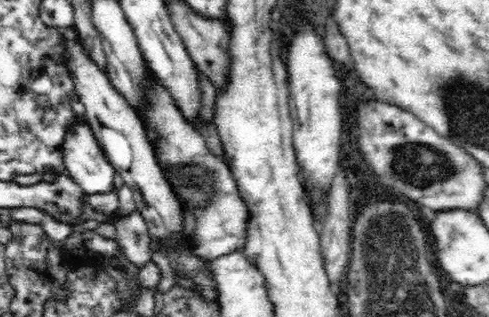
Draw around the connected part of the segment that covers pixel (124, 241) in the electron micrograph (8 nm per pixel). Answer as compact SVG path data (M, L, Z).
M133 211L127 216L121 215L114 226L117 232L115 240L123 248L127 259L138 267L152 260L149 248L152 237L139 211Z

